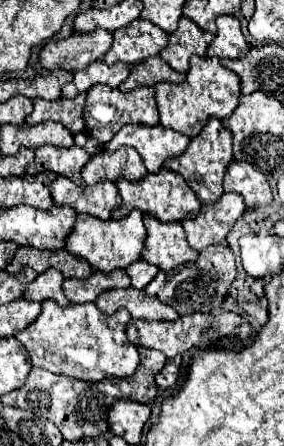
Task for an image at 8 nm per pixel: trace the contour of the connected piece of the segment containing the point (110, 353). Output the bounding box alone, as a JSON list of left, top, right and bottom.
[16,301,140,381]

